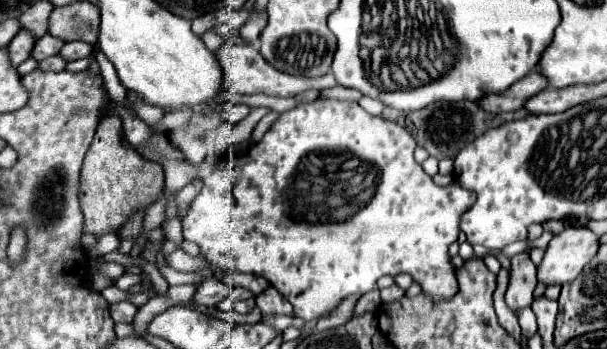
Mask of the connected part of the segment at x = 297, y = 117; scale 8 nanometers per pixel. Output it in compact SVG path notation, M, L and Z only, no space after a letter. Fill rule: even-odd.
M310 90L317 91L318 97L313 101L306 102L306 104L300 104L300 106L296 106L294 110L290 110L290 112L282 112L280 114L280 118L272 124L272 128L264 134L264 138L260 140L260 142L256 142L250 150L248 150L248 156L242 160L242 164L240 166L236 166L236 172L212 172L208 178L204 178L204 186L202 186L202 190L200 190L200 194L192 200L192 204L190 204L190 212L186 214L186 218L182 218L182 228L184 228L184 238L186 240L190 240L190 242L194 242L194 244L198 244L200 246L200 254L206 258L206 262L208 264L212 264L214 268L224 268L224 270L228 270L228 272L244 272L244 274L256 274L256 276L264 276L266 280L270 280L270 284L294 306L294 314L298 316L298 318L304 318L304 320L316 320L316 318L320 318L324 312L328 312L328 310L332 310L332 308L336 308L346 296L350 296L350 294L366 294L366 292L370 292L374 286L376 286L376 282L378 282L378 278L382 278L382 276L398 276L398 274L410 274L412 278L414 278L414 282L418 282L420 284L420 288L422 288L422 294L424 296L428 296L428 298L432 298L432 300L436 300L436 302L440 302L440 300L450 300L450 298L454 298L456 296L456 290L458 290L458 282L456 282L456 268L454 268L454 264L452 264L452 260L450 260L450 256L448 256L448 246L452 244L452 242L456 242L458 239L458 232L460 232L460 228L458 228L458 218L460 218L460 214L476 200L476 196L472 194L472 192L468 192L468 190L464 190L460 184L456 184L456 182L452 182L450 186L444 186L444 188L440 188L440 186L436 186L434 182L432 182L432 178L422 170L422 166L420 164L416 164L416 160L414 160L414 148L416 148L416 140L400 126L400 124L396 124L396 122L388 122L388 120L384 120L382 116L372 116L372 114L368 114L360 104L358 104L358 100L343 100L343 99L334 99L328 98L328 96L319 97L319 93L322 90Z

